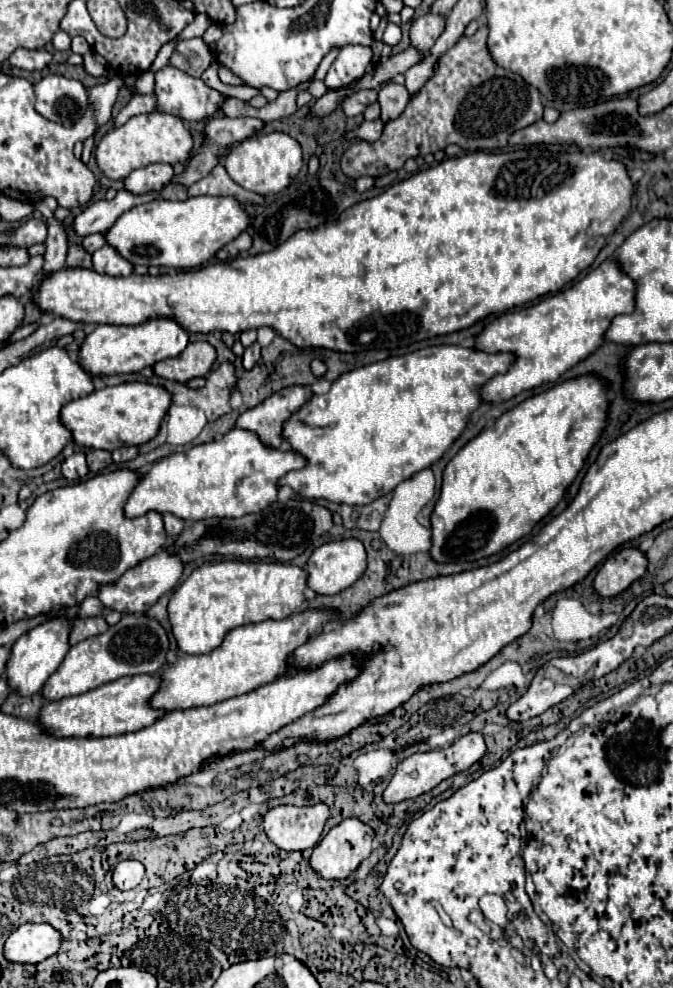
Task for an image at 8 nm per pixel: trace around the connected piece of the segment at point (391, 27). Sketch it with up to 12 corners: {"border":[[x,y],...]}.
{"border":[[389,22],[383,42],[395,46],[401,40],[399,26]]}

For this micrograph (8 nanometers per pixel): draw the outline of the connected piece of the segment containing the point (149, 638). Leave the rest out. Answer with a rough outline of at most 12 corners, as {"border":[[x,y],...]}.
{"border":[[125,614],[71,646],[41,694],[51,702],[155,674],[169,636]]}

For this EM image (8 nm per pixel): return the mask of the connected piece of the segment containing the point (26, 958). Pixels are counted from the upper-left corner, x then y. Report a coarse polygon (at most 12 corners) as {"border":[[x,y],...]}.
{"border":[[21,924],[5,942],[5,958],[37,964],[57,954],[51,924]]}

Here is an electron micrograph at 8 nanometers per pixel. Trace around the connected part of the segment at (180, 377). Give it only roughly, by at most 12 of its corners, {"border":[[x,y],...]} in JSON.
{"border":[[191,342],[179,356],[157,362],[161,378],[185,384],[207,376],[217,352]]}

